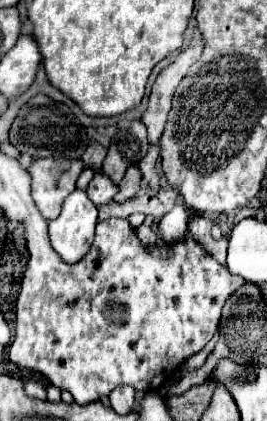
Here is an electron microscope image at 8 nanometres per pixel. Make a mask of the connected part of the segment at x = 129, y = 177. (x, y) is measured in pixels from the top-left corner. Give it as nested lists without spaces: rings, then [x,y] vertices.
[[[130,166],[130,170],[126,170],[122,182],[118,184],[118,192],[114,196],[114,202],[126,202],[132,196],[136,196],[136,192],[140,190],[140,180],[142,180],[140,170],[136,166]]]

